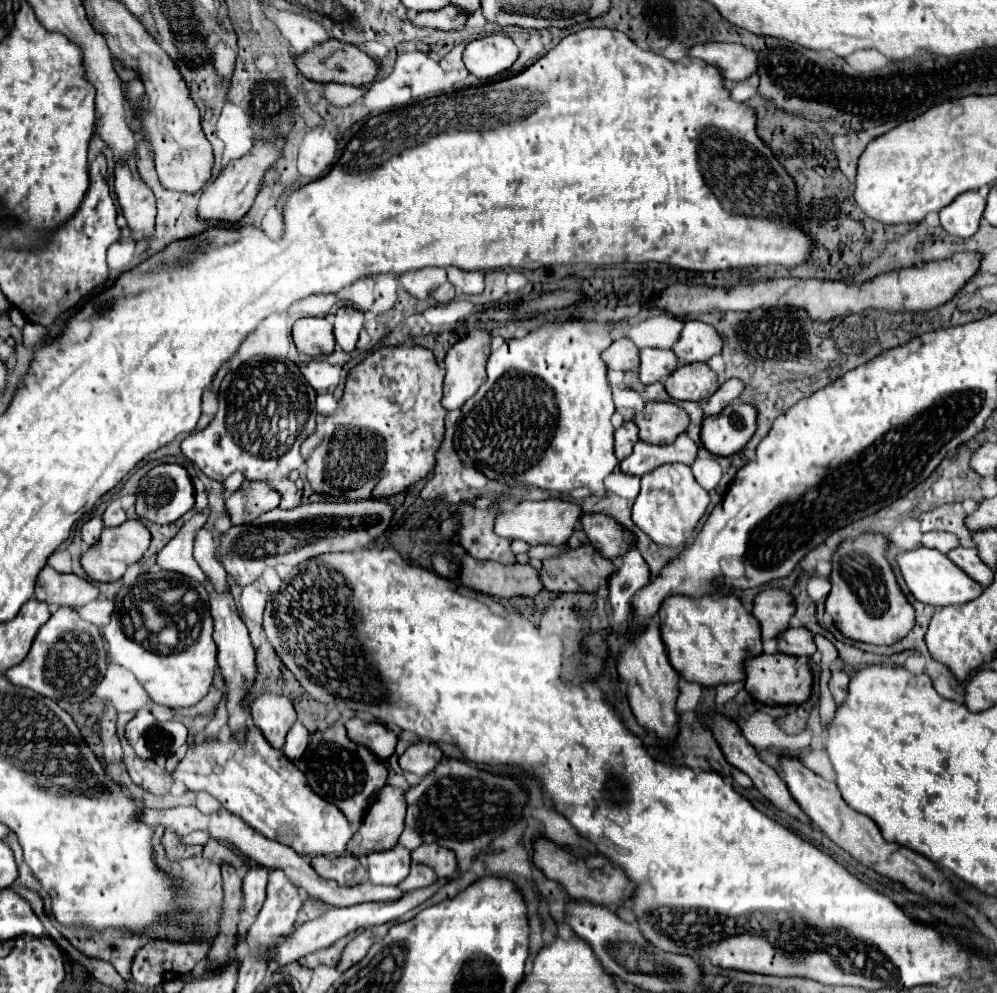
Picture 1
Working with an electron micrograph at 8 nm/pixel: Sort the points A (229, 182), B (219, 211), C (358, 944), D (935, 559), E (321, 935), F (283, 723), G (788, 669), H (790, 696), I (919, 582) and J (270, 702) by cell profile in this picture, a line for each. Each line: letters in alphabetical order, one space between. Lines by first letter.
A B
C
D I
E
F J
G H

